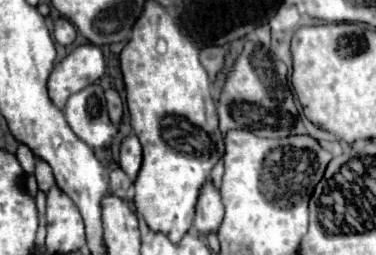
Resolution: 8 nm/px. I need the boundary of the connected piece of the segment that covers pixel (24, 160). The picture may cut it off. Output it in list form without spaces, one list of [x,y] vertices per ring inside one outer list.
[[[20,143],[18,145],[16,156],[23,167],[25,175],[32,175],[35,171],[35,160],[30,149]]]

